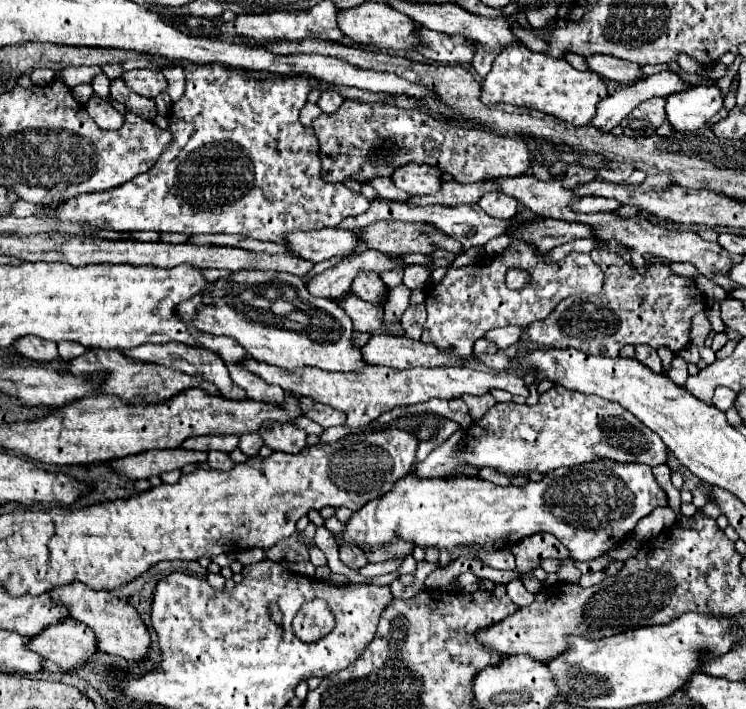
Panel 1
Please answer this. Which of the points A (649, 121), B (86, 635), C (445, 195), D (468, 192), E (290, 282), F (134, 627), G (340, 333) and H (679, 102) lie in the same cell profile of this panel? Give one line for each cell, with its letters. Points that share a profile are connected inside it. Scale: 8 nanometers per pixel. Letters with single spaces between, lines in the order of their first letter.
A
B
C D
E G
F
H

